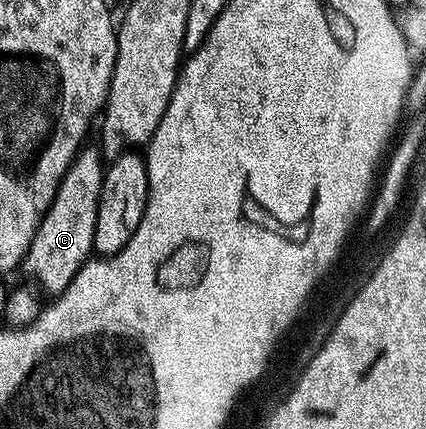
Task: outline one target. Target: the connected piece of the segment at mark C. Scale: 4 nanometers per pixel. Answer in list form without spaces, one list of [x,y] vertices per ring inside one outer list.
[[[81,147],[66,170],[51,206],[44,211],[42,222],[22,261],[22,272],[40,283],[39,291],[59,294],[67,290],[78,270],[93,255],[94,222],[98,222],[98,198],[104,181],[106,161],[99,147]]]

